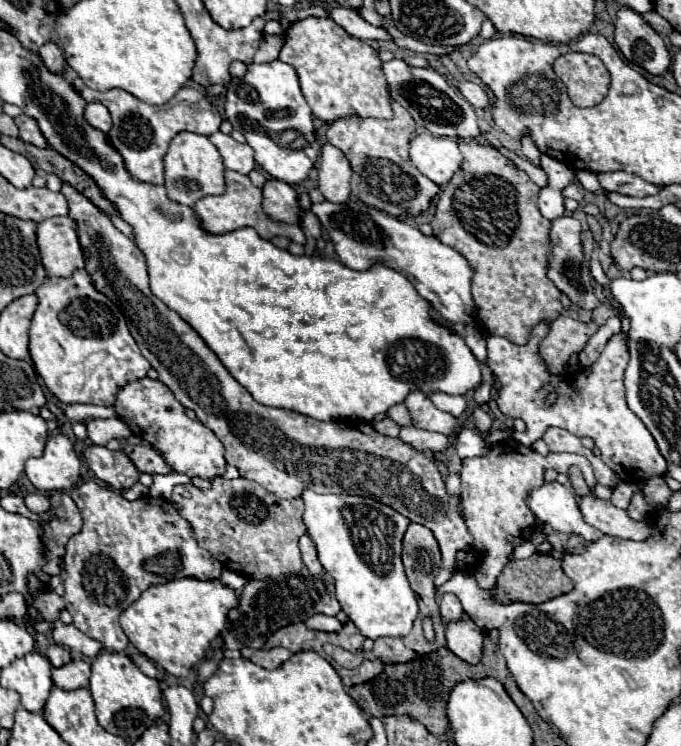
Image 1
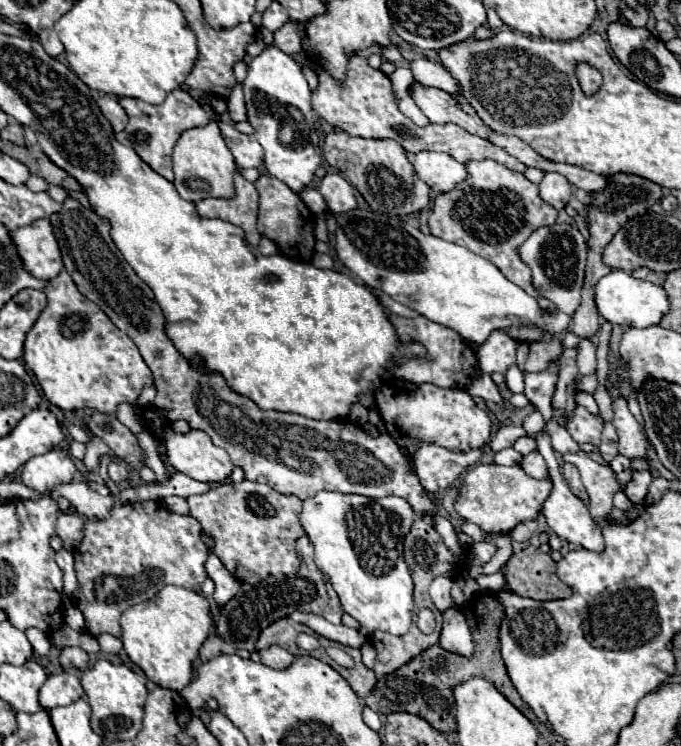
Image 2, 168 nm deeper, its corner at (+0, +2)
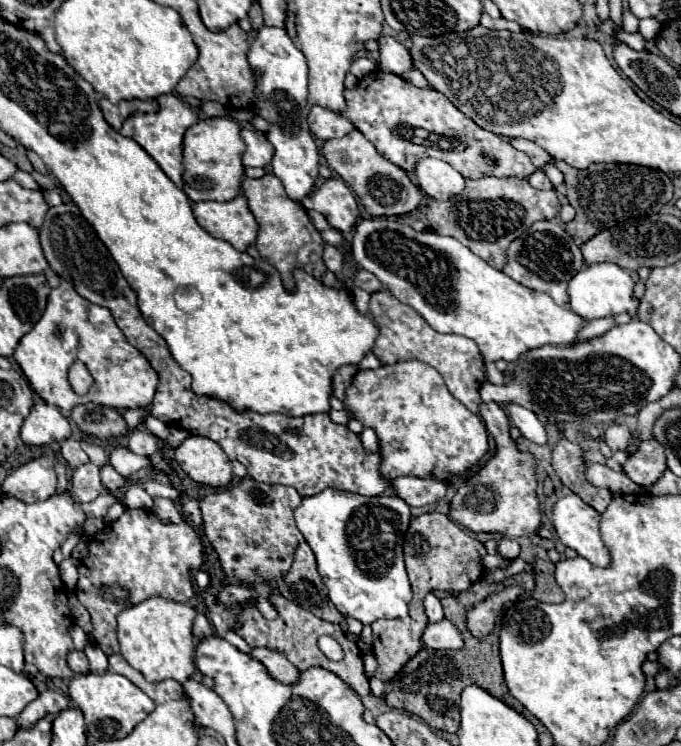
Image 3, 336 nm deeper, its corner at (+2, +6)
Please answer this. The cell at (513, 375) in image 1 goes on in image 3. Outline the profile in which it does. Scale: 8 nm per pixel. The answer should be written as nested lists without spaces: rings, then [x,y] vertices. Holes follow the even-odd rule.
[[[612,423],[606,429],[606,443],[612,451],[626,451],[632,435],[624,423]]]

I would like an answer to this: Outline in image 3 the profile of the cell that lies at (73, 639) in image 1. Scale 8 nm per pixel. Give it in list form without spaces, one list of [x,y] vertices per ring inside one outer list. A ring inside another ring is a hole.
[[[86,643],[86,653],[88,653],[88,661],[92,671],[102,673],[104,669],[108,669],[108,657],[102,653],[100,647],[96,647],[94,643]]]

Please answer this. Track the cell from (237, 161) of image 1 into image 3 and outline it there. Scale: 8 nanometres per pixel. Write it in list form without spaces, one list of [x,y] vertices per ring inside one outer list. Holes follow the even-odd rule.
[[[242,129],[240,137],[246,143],[246,151],[242,155],[244,167],[266,167],[272,159],[272,145],[268,143],[266,135],[254,129]]]

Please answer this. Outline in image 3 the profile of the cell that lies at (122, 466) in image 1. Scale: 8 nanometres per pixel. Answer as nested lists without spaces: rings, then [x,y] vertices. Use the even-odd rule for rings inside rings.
[[[110,463],[104,465],[104,467],[100,469],[100,473],[102,473],[102,483],[104,483],[104,487],[106,487],[108,491],[118,491],[118,489],[122,489],[124,483],[126,483],[126,479],[124,479]]]

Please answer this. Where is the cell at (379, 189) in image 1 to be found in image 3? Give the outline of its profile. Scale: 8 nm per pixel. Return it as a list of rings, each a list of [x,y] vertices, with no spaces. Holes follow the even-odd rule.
[[[354,129],[348,135],[344,135],[342,139],[324,141],[322,153],[324,153],[328,165],[354,189],[354,193],[360,197],[362,205],[366,207],[366,211],[370,215],[376,215],[376,217],[404,215],[418,207],[422,193],[410,181],[408,173],[402,167],[390,163],[384,155],[380,155],[376,151],[376,147],[360,131]]]

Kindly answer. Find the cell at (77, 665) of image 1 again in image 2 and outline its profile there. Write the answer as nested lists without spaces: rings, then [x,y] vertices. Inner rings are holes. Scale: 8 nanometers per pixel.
[[[60,673],[60,675],[50,675],[46,683],[40,689],[38,701],[42,709],[54,709],[60,705],[70,705],[76,699],[82,699],[84,691],[80,685],[80,679],[74,677],[72,673]]]

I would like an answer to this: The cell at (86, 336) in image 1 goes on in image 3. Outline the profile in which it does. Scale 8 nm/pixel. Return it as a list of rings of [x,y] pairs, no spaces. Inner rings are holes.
[[[60,279],[60,285],[50,291],[46,311],[42,313],[40,321],[20,339],[14,359],[22,367],[34,391],[46,403],[64,409],[64,413],[70,413],[76,405],[88,401],[114,409],[148,407],[158,385],[158,373],[150,367],[146,357],[128,343],[112,313],[100,305],[84,301],[84,297],[72,289],[72,283],[64,279]],[[74,361],[82,361],[94,377],[94,383],[86,395],[76,395],[68,383],[66,375]]]

